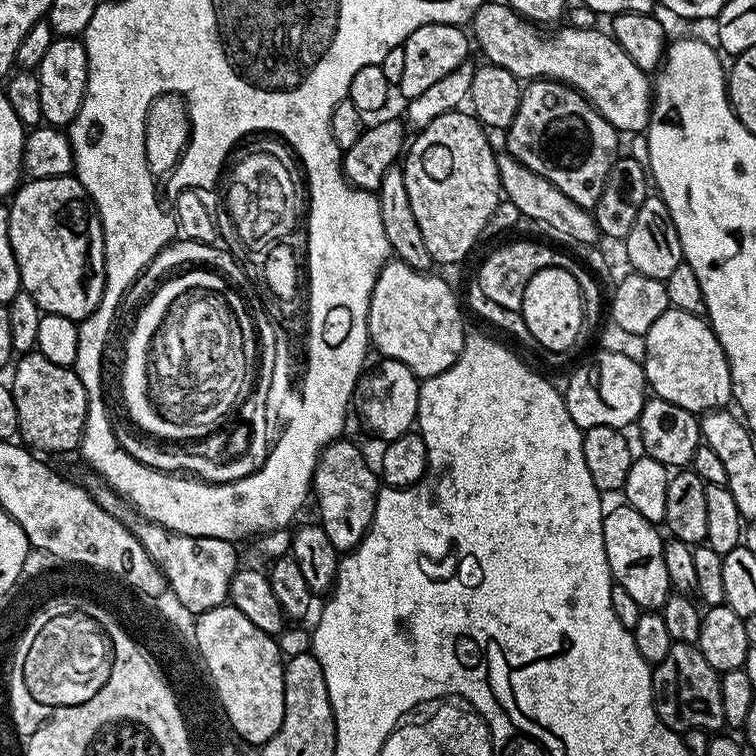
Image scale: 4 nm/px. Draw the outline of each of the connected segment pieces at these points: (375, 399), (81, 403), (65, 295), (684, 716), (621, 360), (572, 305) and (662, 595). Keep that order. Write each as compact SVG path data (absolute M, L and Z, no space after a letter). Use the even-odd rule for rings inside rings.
M387 358L379 361L381 364L371 372L365 370L360 374L360 380L356 384L356 390L352 394L352 404L354 412L360 415L360 420L373 432L376 436L381 436L381 441L387 442L405 436L407 432L413 431L416 424L416 411L418 410L418 402L420 401L420 385L421 381L412 371L402 362L397 360L389 360Z
M35 350L21 355L15 361L15 368L10 387L18 410L19 435L23 443L40 454L77 451L85 428L88 399L75 369L57 366Z
M75 175L25 179L11 193L8 237L20 271L20 287L38 302L41 313L85 320L100 304L106 282L104 231L96 205Z
M674 642L666 658L654 665L652 704L660 721L681 734L686 730L706 730L709 734L716 734L725 727L720 673L710 666L710 662L706 662L706 658L702 658L702 650L695 644Z
M596 352L569 378L568 389L565 387L562 395L570 410L570 418L574 418L574 422L580 429L587 430L594 426L627 429L627 424L635 425L639 421L640 411L646 399L643 363L637 357L635 360L624 352Z
M547 268L538 270L538 274L530 278L519 313L526 326L530 326L530 334L534 334L541 349L544 347L552 352L564 352L582 333L585 307L586 301L580 295L576 274L561 268Z
M619 506L604 518L604 549L612 579L622 586L638 602L642 610L660 610L672 592L672 583L666 574L666 562L662 558L665 537L657 525L651 524L638 510Z

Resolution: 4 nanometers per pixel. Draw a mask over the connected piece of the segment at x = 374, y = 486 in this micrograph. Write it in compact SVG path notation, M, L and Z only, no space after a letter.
M341 438L324 448L312 476L313 497L318 504L319 523L338 554L347 554L360 544L373 522L380 479L370 468L361 450L348 438Z

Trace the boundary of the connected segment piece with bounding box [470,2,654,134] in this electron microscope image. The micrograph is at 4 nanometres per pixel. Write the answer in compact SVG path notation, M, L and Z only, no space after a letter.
M486 2L477 12L472 15L470 21L470 32L474 37L474 44L480 47L480 52L484 55L483 59L487 63L493 64L494 66L502 66L502 70L510 70L510 74L514 74L517 80L521 82L531 82L534 80L543 80L545 78L549 80L559 80L565 84L568 84L571 88L575 88L577 92L580 92L585 96L591 104L597 108L602 114L602 118L606 118L606 122L610 122L610 126L616 128L617 133L625 134L635 134L643 133L648 126L648 115L652 112L652 94L654 91L653 85L650 83L649 73L644 72L638 66L631 61L630 55L626 54L626 51L619 45L615 37L609 34L607 31L599 32L599 27L592 28L576 28L571 26L563 26L564 28L557 27L555 30L557 32L552 32L547 36L547 31L541 30L537 25L533 24L532 21L524 19L524 17L517 14L513 8L508 7L507 3L500 2L500 4L492 4L492 2Z

